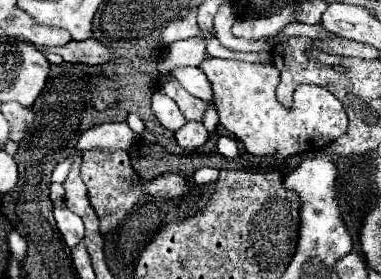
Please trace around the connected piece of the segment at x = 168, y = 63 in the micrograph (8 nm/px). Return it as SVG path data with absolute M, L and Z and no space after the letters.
M214 29L200 31L200 35L172 43L158 63L160 75L168 75L176 65L196 67L206 57L206 37L214 35Z

